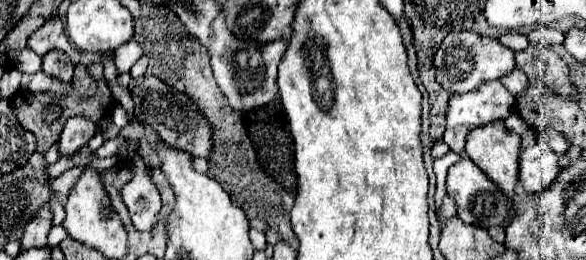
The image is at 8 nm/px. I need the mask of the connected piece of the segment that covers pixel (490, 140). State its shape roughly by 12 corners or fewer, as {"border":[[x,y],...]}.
{"border":[[503,121],[467,135],[465,153],[511,201],[521,137]]}

